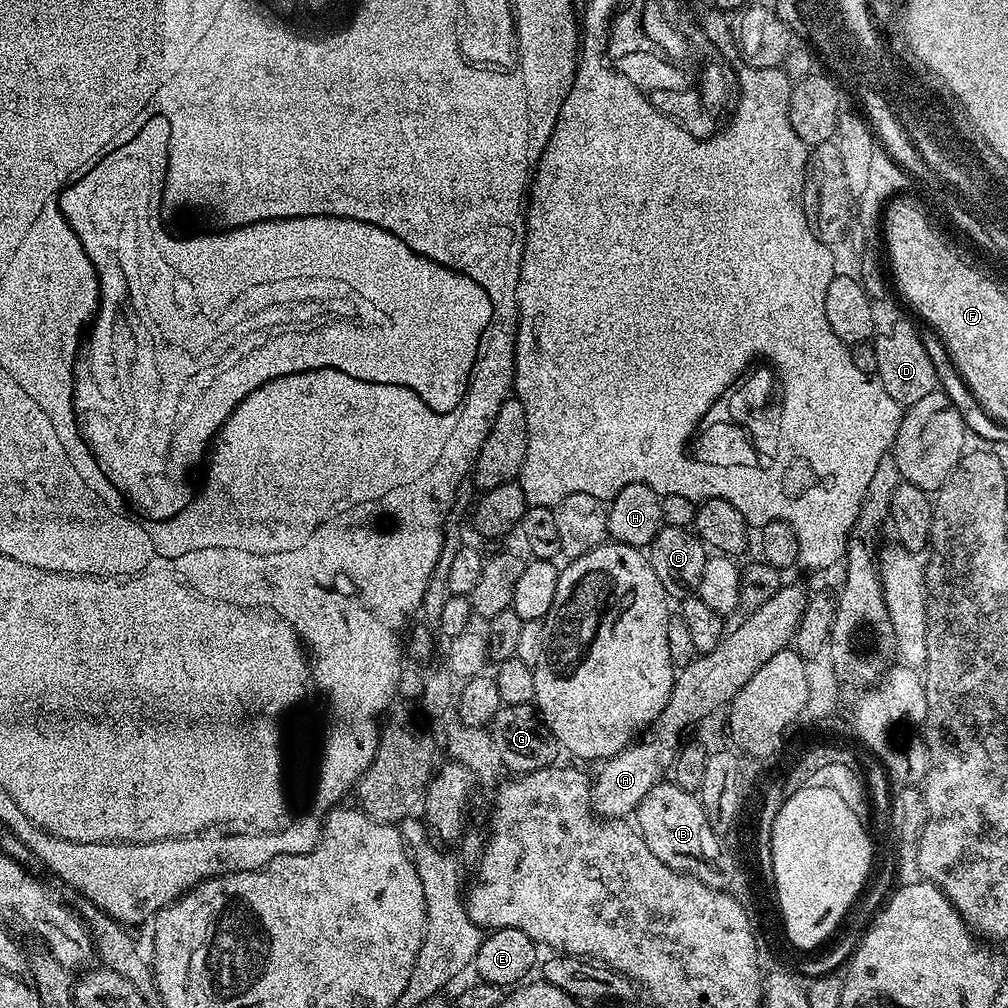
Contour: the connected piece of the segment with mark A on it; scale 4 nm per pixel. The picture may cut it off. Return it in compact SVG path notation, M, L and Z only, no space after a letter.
M785 583L780 591L774 594L774 598L770 598L770 602L762 602L762 606L751 609L745 615L748 617L733 632L731 629L721 639L719 646L714 650L697 655L696 660L690 662L690 666L677 671L676 681L672 687L672 697L664 713L652 723L651 728L643 733L639 742L629 744L619 754L611 756L609 760L603 761L599 765L600 773L592 780L592 810L597 816L619 820L631 817L635 813L642 798L646 798L646 794L650 794L652 787L665 779L664 771L667 773L673 767L677 751L682 744L680 735L691 724L706 719L711 712L718 711L720 707L723 709L725 706L731 705L738 690L742 690L742 686L746 686L746 682L750 682L750 678L754 678L754 674L758 674L758 670L762 670L762 666L766 666L766 662L770 662L770 658L774 658L774 654L778 654L783 648L787 648L793 643L796 627L799 626L808 599L806 592L803 592L798 585Z

